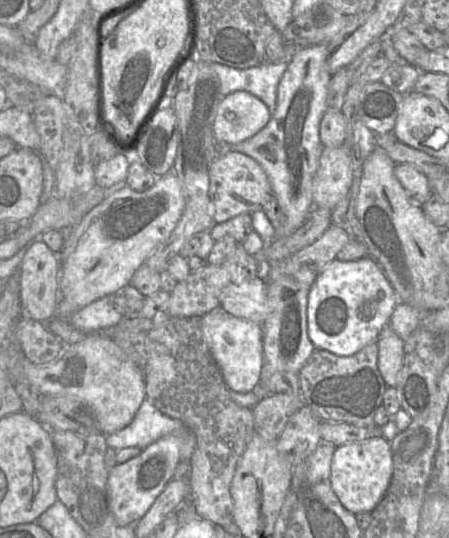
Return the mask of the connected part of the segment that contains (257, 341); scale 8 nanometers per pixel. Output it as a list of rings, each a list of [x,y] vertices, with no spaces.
[[[218,307],[200,317],[200,327],[230,391],[247,393],[260,384],[263,368],[262,325],[235,317]]]

